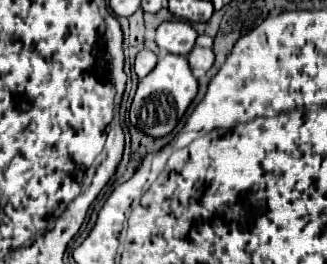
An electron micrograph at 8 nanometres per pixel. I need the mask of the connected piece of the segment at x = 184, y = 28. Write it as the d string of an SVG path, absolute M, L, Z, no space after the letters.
M182 20L162 22L156 32L156 44L162 52L186 56L194 48L196 36L198 36L196 30L192 30L188 22L182 22Z

